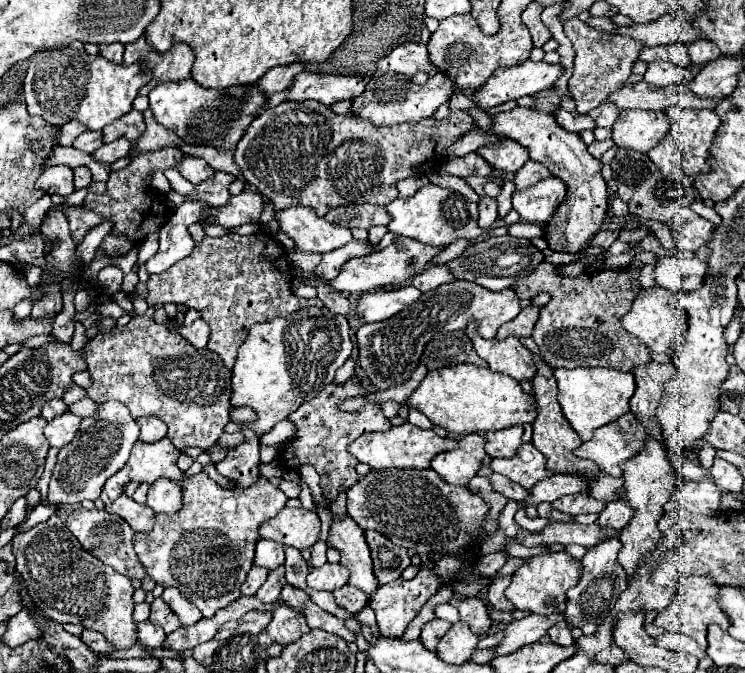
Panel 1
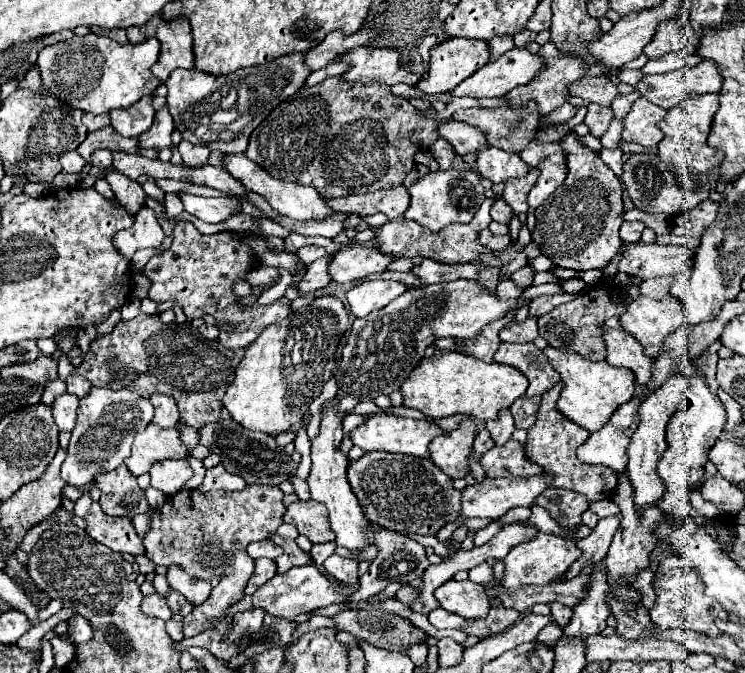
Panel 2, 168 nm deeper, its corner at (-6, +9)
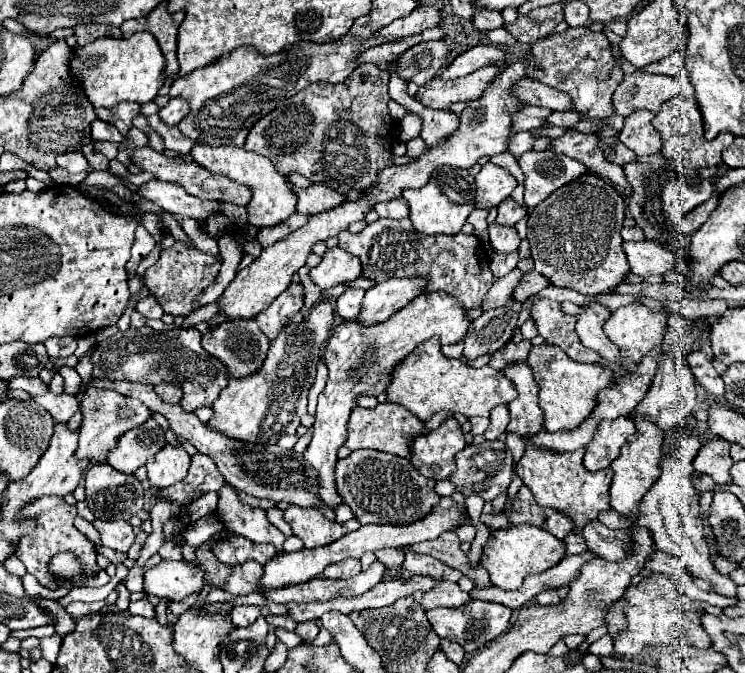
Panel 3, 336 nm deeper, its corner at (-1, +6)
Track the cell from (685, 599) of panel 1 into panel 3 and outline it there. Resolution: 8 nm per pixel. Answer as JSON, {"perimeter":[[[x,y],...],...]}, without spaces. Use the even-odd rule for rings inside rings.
{"perimeter":[[[651,574],[643,578],[637,586],[629,586],[623,600],[627,602],[623,614],[627,618],[627,628],[613,636],[613,650],[617,656],[637,656],[645,646],[693,646],[709,648],[711,638],[701,626],[701,614],[697,614],[697,600],[689,600],[677,592],[675,584],[665,576]]]}

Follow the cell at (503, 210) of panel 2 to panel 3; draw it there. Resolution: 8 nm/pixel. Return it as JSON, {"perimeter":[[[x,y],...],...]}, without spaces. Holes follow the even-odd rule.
{"perimeter":[[[491,224],[489,226],[489,242],[497,254],[511,254],[519,248],[521,238],[517,236],[515,228]]]}

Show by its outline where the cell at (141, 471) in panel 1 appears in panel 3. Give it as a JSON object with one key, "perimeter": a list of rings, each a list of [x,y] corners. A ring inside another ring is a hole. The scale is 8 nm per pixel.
{"perimeter":[[[149,418],[145,424],[121,434],[121,438],[117,440],[117,448],[109,452],[107,464],[111,464],[119,472],[133,474],[165,444],[167,442],[161,426],[153,418]]]}

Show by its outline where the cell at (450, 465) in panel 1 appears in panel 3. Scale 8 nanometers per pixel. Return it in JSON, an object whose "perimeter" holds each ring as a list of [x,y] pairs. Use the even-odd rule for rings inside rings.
{"perimeter":[[[447,418],[439,428],[411,436],[411,462],[429,480],[445,480],[455,470],[455,454],[467,446],[455,418]]]}

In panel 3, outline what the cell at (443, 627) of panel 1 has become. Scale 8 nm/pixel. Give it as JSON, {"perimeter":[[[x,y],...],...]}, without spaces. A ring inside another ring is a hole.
{"perimeter":[[[471,600],[465,602],[465,606],[459,606],[457,610],[453,608],[433,608],[427,610],[427,618],[433,626],[433,630],[439,634],[439,638],[457,642],[463,646],[465,652],[477,652],[497,636],[501,636],[509,628],[509,618],[511,610],[507,606],[495,604],[495,602],[481,602],[481,600]]]}

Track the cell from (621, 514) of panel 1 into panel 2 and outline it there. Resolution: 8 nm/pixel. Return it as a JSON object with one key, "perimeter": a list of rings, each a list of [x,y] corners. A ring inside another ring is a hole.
{"perimeter":[[[620,513],[618,515],[612,515],[612,517],[606,517],[606,519],[600,519],[598,525],[592,529],[590,537],[576,541],[576,545],[582,551],[582,555],[572,563],[570,571],[566,573],[566,579],[576,577],[582,567],[588,567],[592,563],[598,563],[600,559],[606,557],[606,551],[610,547],[610,539],[614,537],[614,533],[620,527],[620,519],[622,519]]]}

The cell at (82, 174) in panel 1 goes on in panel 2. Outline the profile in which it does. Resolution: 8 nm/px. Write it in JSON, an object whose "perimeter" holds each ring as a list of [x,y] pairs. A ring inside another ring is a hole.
{"perimeter":[[[106,149],[94,151],[94,153],[92,153],[92,165],[100,167],[100,169],[108,169],[108,167],[112,165],[112,153],[106,151]]]}

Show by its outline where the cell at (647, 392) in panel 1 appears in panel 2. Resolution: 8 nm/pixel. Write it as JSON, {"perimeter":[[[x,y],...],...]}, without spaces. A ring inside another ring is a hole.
{"perimeter":[[[606,329],[606,361],[618,367],[628,367],[636,375],[636,385],[646,391],[648,381],[652,379],[654,359],[644,353],[644,347],[626,331]]]}

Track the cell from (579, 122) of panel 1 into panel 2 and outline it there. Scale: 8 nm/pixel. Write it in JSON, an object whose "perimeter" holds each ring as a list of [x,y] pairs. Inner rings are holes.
{"perimeter":[[[564,103],[562,107],[554,109],[550,115],[544,115],[544,117],[540,119],[540,123],[566,123],[566,121],[570,121],[574,115],[576,115],[576,107],[572,107],[570,103]]]}

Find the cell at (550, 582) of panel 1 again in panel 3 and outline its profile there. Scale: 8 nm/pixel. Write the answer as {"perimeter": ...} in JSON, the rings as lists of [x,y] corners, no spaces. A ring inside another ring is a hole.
{"perimeter":[[[521,524],[507,530],[493,530],[487,544],[483,546],[483,558],[479,564],[489,572],[493,586],[503,590],[517,590],[525,576],[545,572],[557,566],[561,558],[565,558],[565,544],[561,540],[545,530]]]}

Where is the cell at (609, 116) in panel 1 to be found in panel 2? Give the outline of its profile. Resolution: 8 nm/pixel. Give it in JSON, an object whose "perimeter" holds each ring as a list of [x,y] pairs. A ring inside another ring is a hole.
{"perimeter":[[[590,103],[590,105],[588,105],[588,113],[586,113],[586,117],[584,117],[584,123],[590,127],[590,133],[592,133],[592,135],[600,137],[600,135],[608,129],[612,117],[614,117],[612,107],[602,107],[602,105],[598,105],[598,103]]]}

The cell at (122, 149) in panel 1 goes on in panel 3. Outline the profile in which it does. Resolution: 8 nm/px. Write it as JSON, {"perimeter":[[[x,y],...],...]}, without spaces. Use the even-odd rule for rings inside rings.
{"perimeter":[[[171,98],[169,104],[159,110],[159,116],[169,126],[181,122],[181,118],[185,118],[185,114],[189,114],[189,102],[185,102],[185,98]]]}

